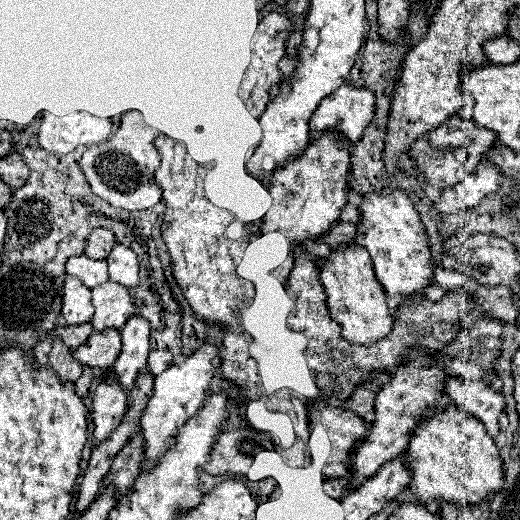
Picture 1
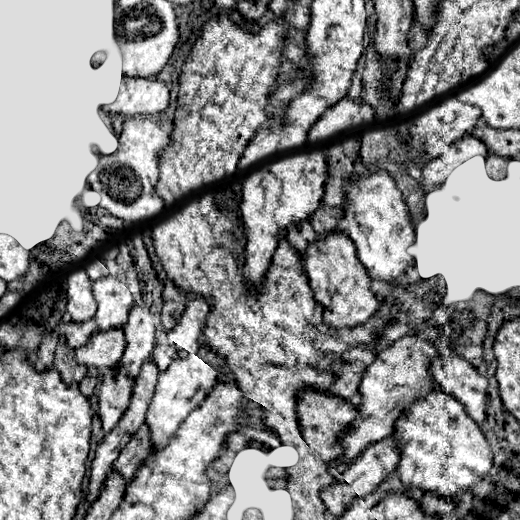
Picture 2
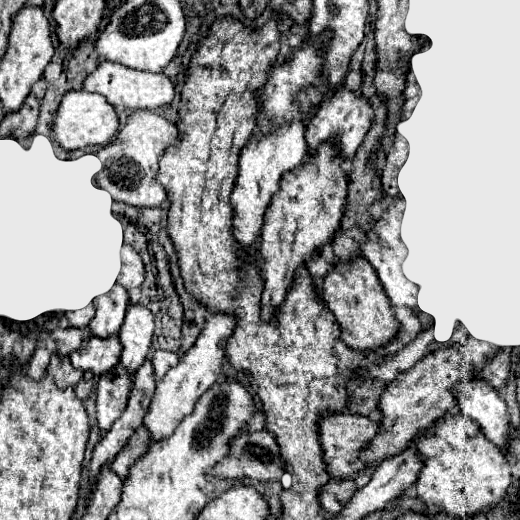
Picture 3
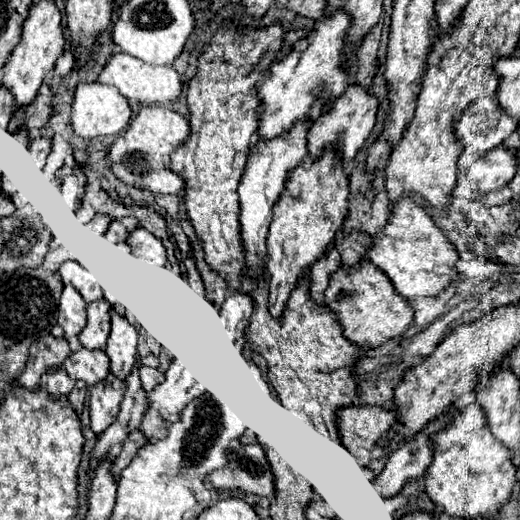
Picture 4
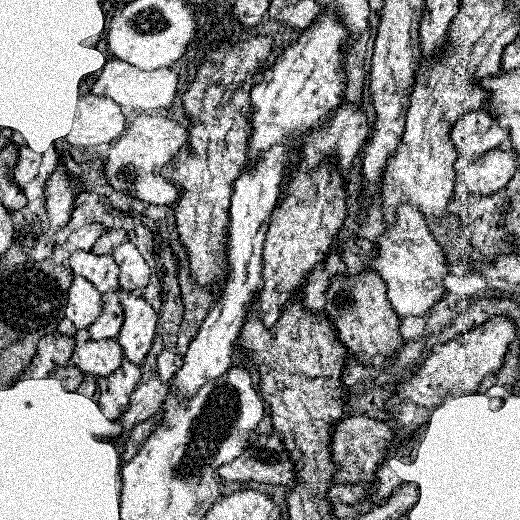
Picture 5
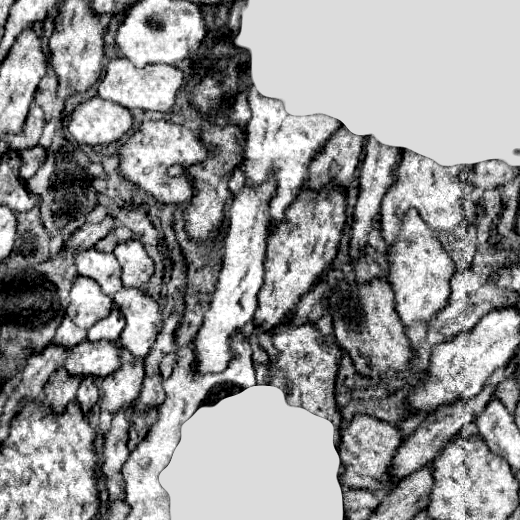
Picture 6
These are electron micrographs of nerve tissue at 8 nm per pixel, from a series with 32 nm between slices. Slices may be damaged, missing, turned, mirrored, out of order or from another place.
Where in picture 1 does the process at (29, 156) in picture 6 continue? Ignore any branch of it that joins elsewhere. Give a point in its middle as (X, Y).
(13, 170)

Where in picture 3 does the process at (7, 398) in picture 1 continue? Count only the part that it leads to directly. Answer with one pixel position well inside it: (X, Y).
(26, 488)

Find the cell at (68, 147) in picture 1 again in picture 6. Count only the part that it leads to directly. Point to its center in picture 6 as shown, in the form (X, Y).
(98, 122)

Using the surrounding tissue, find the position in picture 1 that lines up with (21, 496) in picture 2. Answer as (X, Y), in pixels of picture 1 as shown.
(16, 498)

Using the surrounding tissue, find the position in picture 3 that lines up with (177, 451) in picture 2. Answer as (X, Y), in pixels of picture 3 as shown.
(173, 456)

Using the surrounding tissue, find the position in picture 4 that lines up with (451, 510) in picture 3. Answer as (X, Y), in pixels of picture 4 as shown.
(454, 508)

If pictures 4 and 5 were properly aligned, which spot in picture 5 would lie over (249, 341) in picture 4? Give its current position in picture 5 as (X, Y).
(234, 355)

